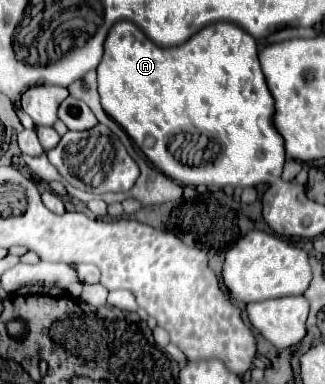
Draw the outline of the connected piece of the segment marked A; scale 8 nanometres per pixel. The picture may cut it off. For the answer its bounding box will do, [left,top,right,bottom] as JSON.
[98,22,284,188]

